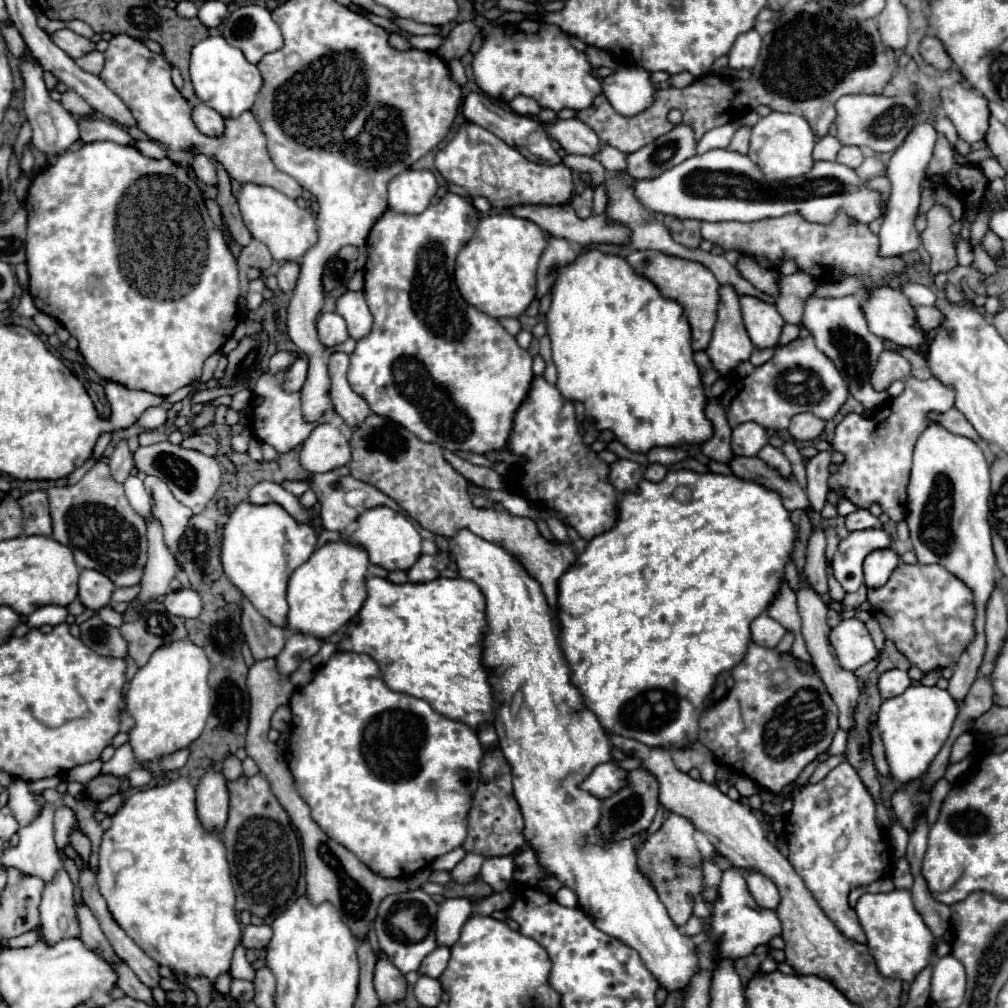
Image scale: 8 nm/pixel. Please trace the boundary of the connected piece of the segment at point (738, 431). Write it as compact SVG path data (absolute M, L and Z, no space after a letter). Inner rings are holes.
M745 422L733 428L731 448L737 456L757 456L757 452L769 442L769 436L763 426L755 422Z

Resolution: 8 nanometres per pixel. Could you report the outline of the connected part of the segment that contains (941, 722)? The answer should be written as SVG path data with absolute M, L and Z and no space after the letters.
M909 686L903 694L883 700L877 712L877 728L881 734L885 754L887 754L887 764L895 782L905 784L927 772L931 760L937 756L939 748L943 746L943 742L951 732L957 710L959 710L957 702L949 696L949 692L937 686L933 688Z

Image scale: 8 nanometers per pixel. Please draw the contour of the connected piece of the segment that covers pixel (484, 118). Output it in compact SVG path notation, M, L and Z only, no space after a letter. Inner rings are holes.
M469 92L465 98L463 98L463 106L461 106L461 112L467 120L491 130L495 136L499 136L503 142L507 142L511 148L515 148L517 152L521 152L527 160L531 162L539 162L539 164L561 164L561 158L559 154L553 150L551 146L551 140L549 136L545 134L545 126L535 120L535 118L529 118L529 116L519 116L499 104L495 104L493 100L489 100L489 96L485 94L479 94L479 92Z

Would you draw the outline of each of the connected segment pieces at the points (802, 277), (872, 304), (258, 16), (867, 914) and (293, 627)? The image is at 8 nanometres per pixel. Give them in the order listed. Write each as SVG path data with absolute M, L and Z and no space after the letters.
M797 270L791 276L783 276L781 280L781 290L777 296L777 310L783 316L785 322L801 326L801 316L803 316L803 300L811 296L817 288L817 280L803 270Z
M891 286L873 288L861 308L871 332L879 338L887 338L913 350L925 342L925 334L913 326L915 310L901 290Z
M257 4L231 12L219 28L223 38L233 48L239 48L251 64L257 64L265 54L283 46L283 36L271 18L271 10Z
M891 890L877 894L867 892L857 900L855 912L865 932L867 948L875 958L877 970L883 976L911 982L927 966L927 960L931 960L935 938L931 936L919 912L915 912L909 890Z
M343 540L327 542L317 548L313 556L305 564L301 564L289 578L287 632L315 632L315 636L323 636L323 640L335 634L361 610L367 598L367 568L367 550L357 544Z

